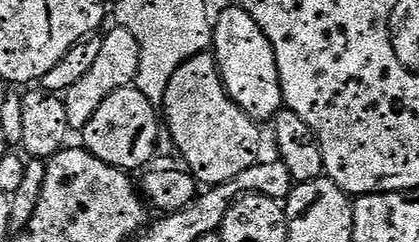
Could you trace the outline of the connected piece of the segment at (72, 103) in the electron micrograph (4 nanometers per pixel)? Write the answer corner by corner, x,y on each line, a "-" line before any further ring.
112,26
108,33
100,36
100,41
102,47
92,69
80,81
74,82
74,86
70,86
70,90
63,93
62,96
66,106
66,122
69,129
76,134
83,133
90,118
94,118
94,110
98,110
98,106
102,106
102,102
106,102
106,98
110,98
110,94
123,88
131,88
136,83
140,65
138,38
134,38
134,34
130,34
130,30

